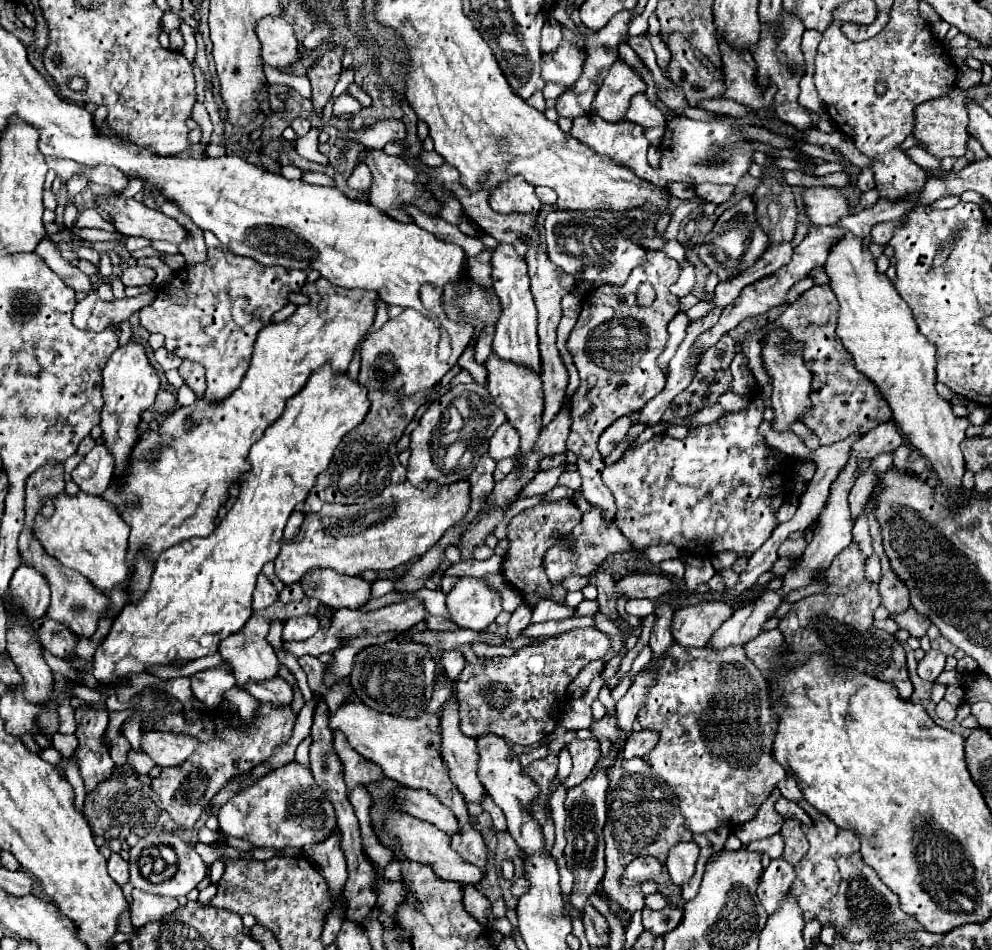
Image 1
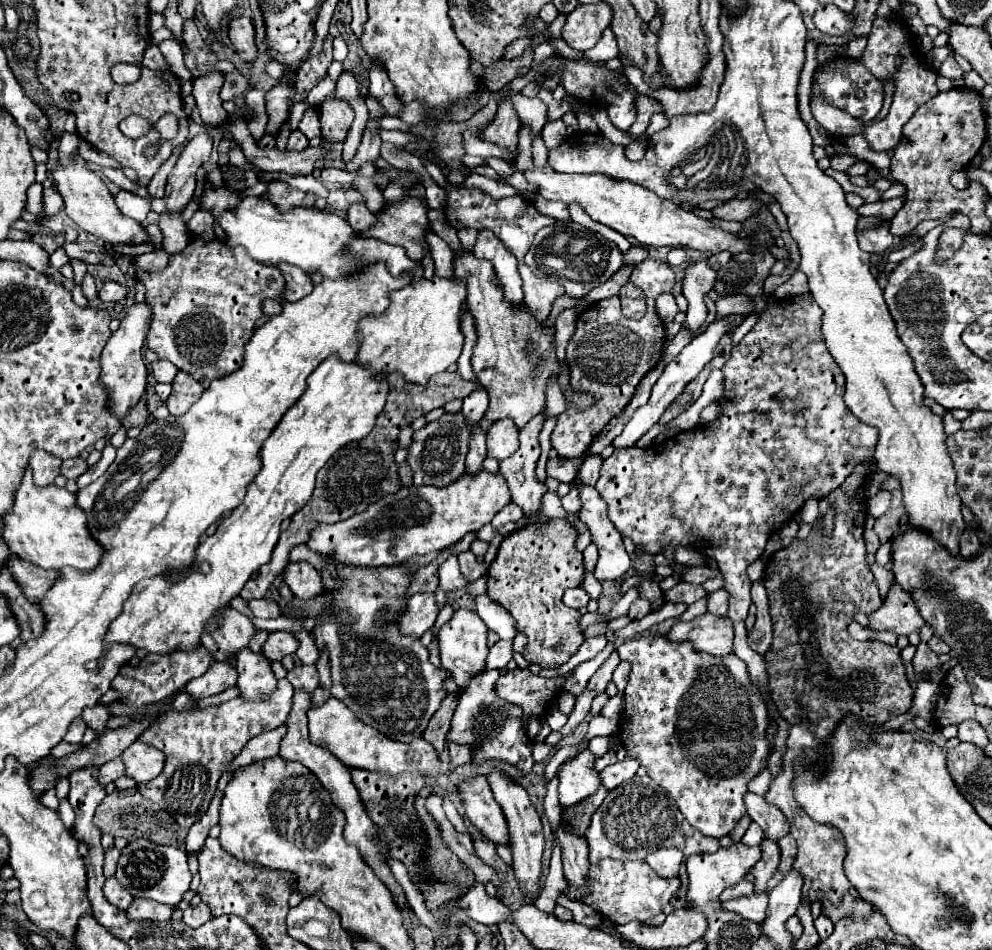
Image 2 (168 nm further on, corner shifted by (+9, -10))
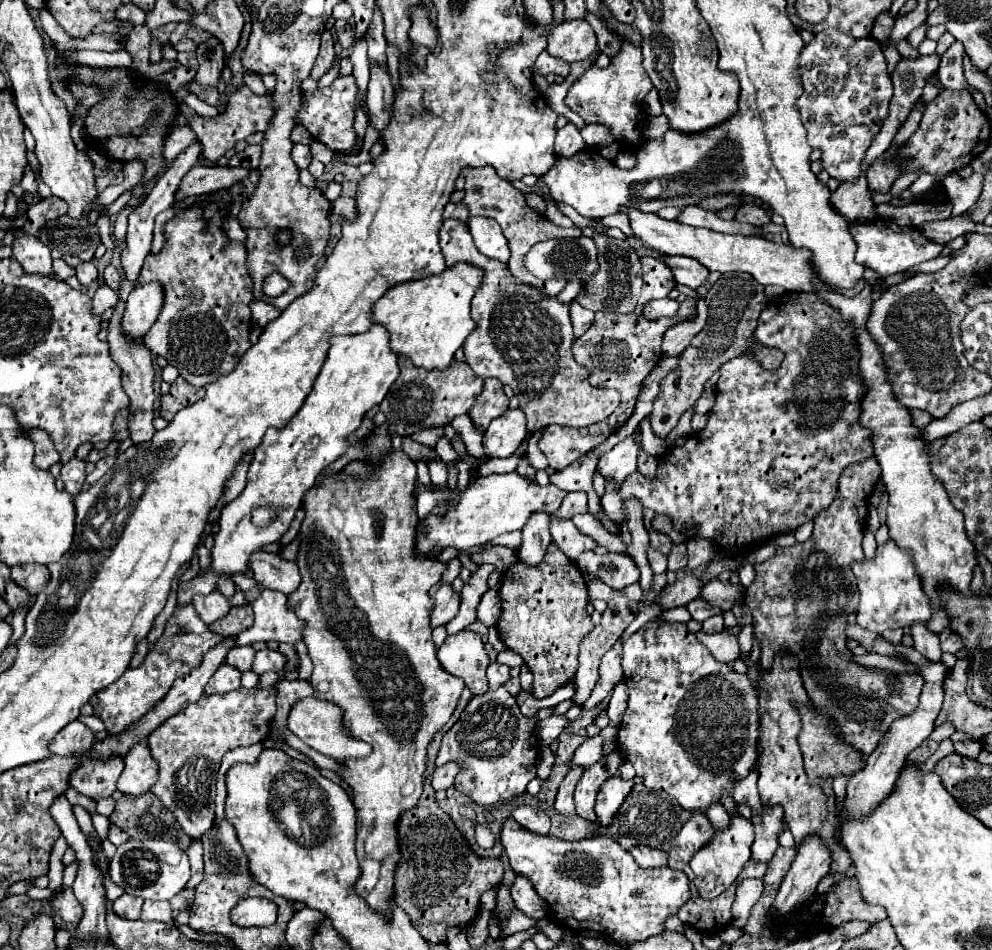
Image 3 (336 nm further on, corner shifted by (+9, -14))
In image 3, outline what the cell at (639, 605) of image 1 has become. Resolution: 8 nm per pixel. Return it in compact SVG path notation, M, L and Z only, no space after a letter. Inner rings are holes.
M685 575L683 579L677 579L675 583L667 585L667 589L661 595L661 605L665 609L687 605L689 601L699 597L701 589L703 589L701 579L697 579L695 575Z

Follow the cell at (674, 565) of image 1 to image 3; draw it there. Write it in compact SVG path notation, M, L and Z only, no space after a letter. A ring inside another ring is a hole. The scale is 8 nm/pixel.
M651 545L647 547L647 557L649 557L653 573L665 573L667 571L667 557L661 555L657 549L653 549Z

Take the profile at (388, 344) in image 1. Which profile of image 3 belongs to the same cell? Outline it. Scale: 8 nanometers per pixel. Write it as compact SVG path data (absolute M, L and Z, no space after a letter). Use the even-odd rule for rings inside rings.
M457 263L439 275L429 275L421 281L407 281L391 287L375 305L373 321L383 323L391 335L391 349L407 355L417 367L427 371L447 369L455 351L465 343L467 335L475 329L471 319L471 299L481 287L483 269Z

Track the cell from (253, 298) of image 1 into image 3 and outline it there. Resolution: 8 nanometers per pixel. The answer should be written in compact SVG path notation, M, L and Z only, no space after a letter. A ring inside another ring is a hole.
M215 191L211 195L203 195L199 197L195 203L191 203L185 211L181 211L175 219L167 221L165 227L163 227L163 235L165 235L165 243L161 247L159 253L149 253L147 259L145 259L145 265L141 269L141 275L139 275L139 283L149 283L149 281L159 281L163 287L165 287L165 303L163 303L163 309L157 317L157 321L153 323L153 327L147 331L147 335L143 337L143 343L159 357L165 357L169 361L169 365L173 365L175 369L179 369L181 377L187 379L187 383L195 385L195 387L205 387L207 383L213 383L217 381L221 375L227 375L235 369L235 365L239 363L239 359L243 357L243 353L251 347L251 341L249 341L249 331L251 331L251 309L249 309L249 303L253 301L253 281L247 273L247 267L245 267L245 259L247 259L247 251L245 251L245 245L241 241L233 241L225 235L223 231L223 221L227 219L229 215L229 207L231 207L231 193L229 191Z

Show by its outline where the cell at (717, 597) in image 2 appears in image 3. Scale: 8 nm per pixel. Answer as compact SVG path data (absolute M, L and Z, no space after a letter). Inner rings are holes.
M715 615L715 617L709 617L703 621L703 631L709 631L709 633L719 633L723 631L725 625L723 625L723 617L721 615Z

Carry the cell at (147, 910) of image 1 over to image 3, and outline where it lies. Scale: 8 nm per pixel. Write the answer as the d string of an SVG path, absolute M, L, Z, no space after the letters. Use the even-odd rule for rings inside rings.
M145 901L143 903L143 921L163 921L163 923L173 923L173 911L169 901Z

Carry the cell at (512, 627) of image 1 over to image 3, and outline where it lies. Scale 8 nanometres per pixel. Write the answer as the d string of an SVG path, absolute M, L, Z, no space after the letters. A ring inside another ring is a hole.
M491 663L487 669L487 679L489 679L489 687L491 689L499 689L509 681L509 665L501 665L501 663Z

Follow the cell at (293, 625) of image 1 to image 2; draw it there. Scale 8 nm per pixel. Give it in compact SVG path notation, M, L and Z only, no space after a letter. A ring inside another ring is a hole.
M275 631L269 635L267 643L263 645L263 653L271 661L281 661L285 655L295 653L299 647L299 641L293 633L287 631Z

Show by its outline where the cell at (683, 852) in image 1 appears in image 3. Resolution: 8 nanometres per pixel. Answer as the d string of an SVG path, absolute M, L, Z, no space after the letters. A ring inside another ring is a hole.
M635 845L629 849L629 853L635 857L639 867L665 867L667 865L667 853L659 851L659 849L651 849L647 845Z

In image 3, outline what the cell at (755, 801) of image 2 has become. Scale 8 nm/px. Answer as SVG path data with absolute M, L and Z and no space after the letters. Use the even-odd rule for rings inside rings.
M753 767L753 769L749 771L749 775L747 775L745 779L739 779L739 783L735 783L735 789L731 791L735 803L745 803L745 805L749 805L753 811L761 809L759 793L755 791L755 779L759 779L759 773L757 773L757 769Z

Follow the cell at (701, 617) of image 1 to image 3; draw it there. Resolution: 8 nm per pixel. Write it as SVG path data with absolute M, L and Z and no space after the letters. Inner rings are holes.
M699 631L697 639L703 641L705 647L709 647L709 651L713 653L713 657L719 663L731 663L739 657L739 643L737 643L735 635L731 635L727 631L713 633L713 635L707 635L707 633Z

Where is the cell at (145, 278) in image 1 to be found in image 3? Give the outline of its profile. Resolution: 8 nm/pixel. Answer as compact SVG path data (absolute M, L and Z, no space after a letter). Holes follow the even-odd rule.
M103 285L93 295L93 307L91 307L91 311L95 311L95 315L103 315L107 309L115 307L117 301L119 301L119 295L113 289L109 289L107 285Z

